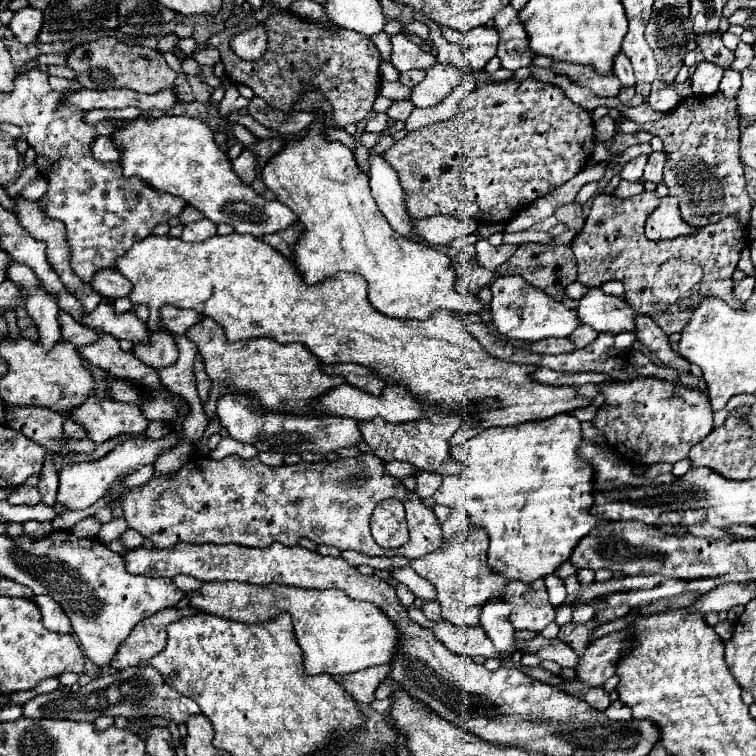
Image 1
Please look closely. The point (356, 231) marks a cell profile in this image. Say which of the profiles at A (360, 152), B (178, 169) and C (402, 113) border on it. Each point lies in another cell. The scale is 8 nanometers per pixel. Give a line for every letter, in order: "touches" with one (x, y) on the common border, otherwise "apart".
A: touches (356, 163)
B: touches (288, 208)
C: apart

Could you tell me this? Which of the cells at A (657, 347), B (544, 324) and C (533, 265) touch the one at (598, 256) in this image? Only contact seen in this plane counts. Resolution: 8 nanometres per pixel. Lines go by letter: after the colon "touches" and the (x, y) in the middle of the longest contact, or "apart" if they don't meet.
A: touches (655, 323)
B: apart
C: touches (575, 261)

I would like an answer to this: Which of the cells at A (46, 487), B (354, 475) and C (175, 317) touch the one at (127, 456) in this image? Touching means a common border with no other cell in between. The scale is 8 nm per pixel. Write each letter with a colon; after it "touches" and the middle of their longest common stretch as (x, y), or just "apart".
A: touches (58, 486)
B: touches (114, 482)
C: apart

